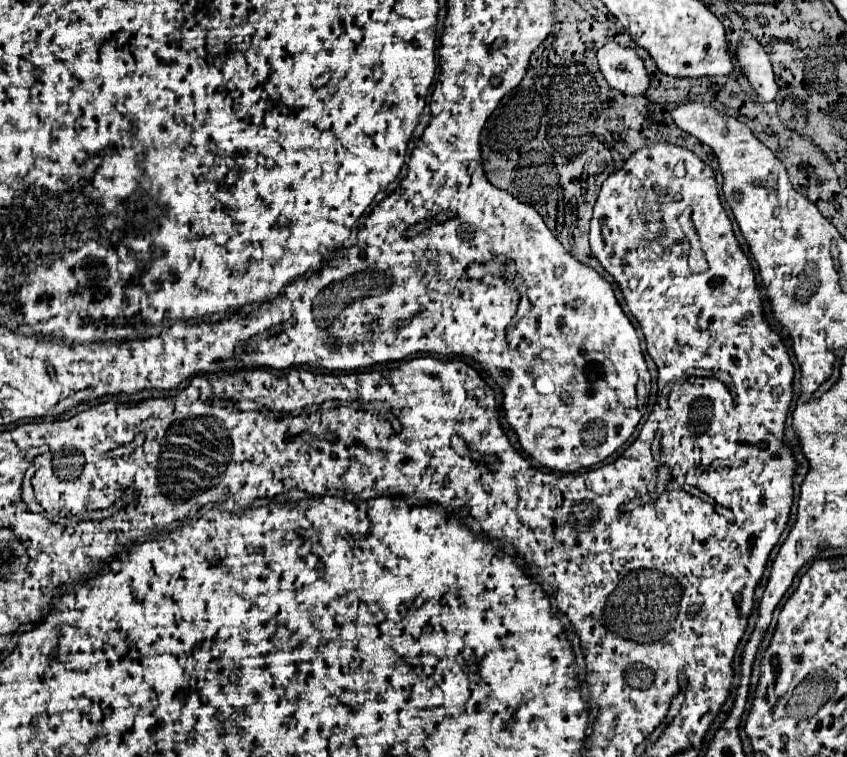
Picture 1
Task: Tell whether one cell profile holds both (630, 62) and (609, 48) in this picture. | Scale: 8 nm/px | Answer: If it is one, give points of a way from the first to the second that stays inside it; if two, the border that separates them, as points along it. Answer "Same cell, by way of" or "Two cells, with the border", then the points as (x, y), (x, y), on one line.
Same cell, by way of (622, 56)

